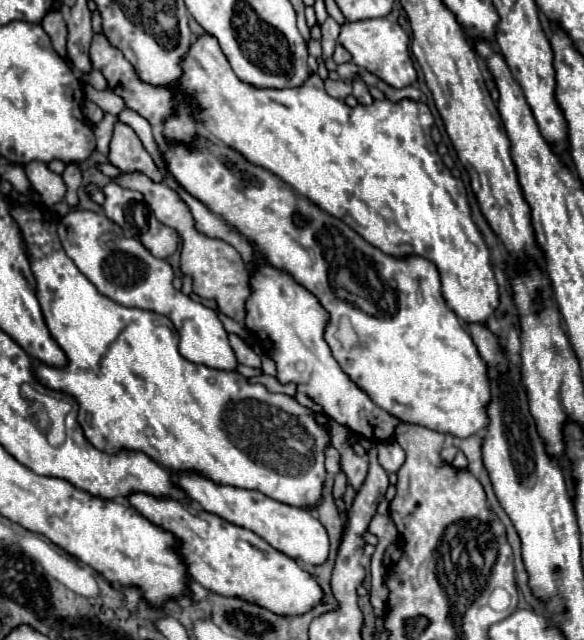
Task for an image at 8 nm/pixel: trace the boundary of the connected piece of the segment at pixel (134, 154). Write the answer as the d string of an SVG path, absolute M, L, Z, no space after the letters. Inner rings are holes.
M116 123L116 127L114 127L114 137L110 143L108 161L114 167L118 167L122 173L144 173L150 179L154 179L154 183L164 181L162 171L156 167L154 159L144 149L142 141L124 123Z

